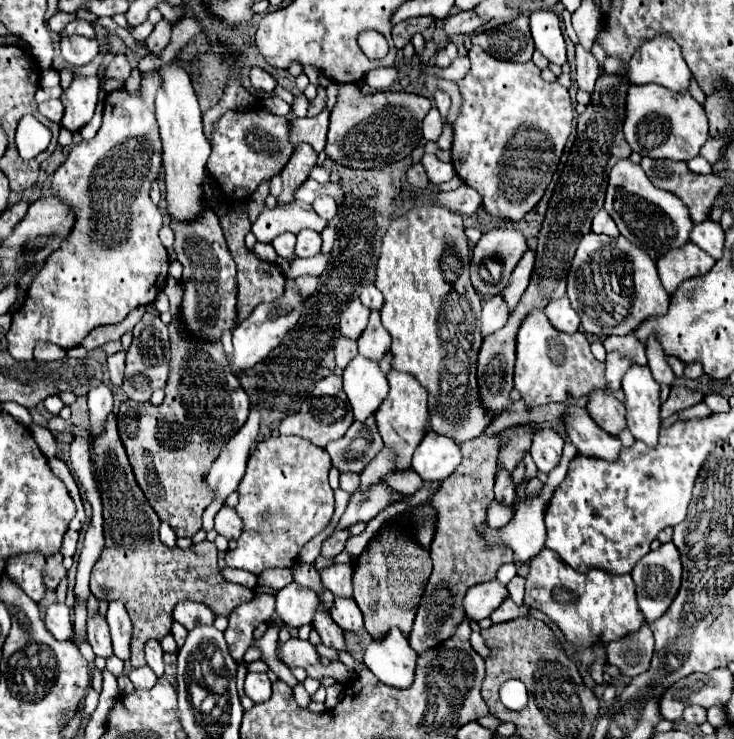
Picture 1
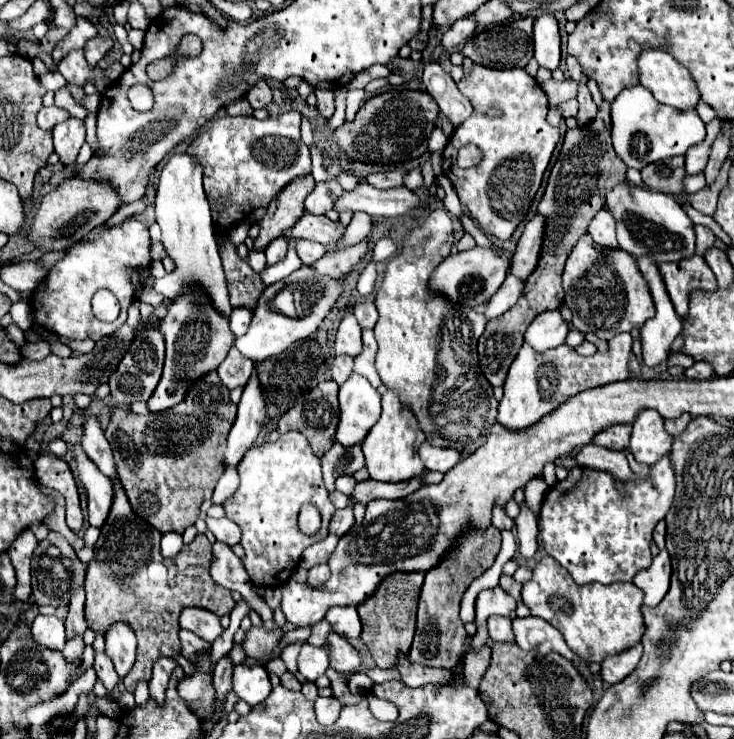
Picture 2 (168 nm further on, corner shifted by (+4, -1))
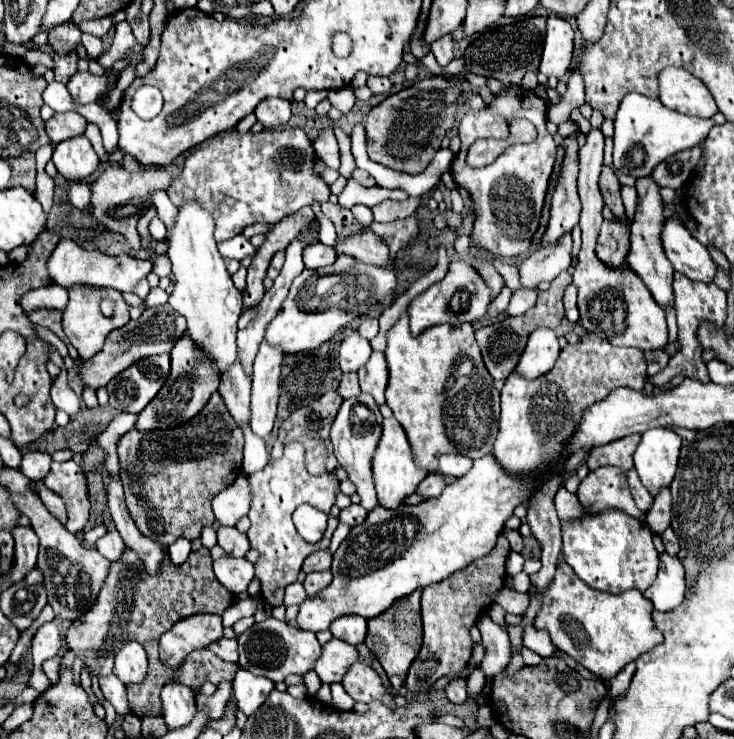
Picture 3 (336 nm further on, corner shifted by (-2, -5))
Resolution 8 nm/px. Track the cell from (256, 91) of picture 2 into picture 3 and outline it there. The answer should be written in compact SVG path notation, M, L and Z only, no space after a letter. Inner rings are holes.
M278 97L272 99L264 99L258 107L256 107L256 117L258 121L264 125L264 131L276 129L280 125L286 125L290 119L290 103Z

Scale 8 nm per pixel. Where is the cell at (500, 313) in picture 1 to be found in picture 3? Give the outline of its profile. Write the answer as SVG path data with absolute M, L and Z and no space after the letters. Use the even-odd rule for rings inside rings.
M566 233L558 243L540 247L520 265L522 287L538 287L540 281L552 281L560 271L566 271L572 261L572 237Z

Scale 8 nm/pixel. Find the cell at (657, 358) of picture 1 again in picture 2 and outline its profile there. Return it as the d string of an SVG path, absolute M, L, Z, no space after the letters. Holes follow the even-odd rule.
M636 257L638 267L642 275L646 277L650 285L650 293L654 297L656 315L644 323L640 329L640 341L642 341L642 359L648 367L658 367L668 361L670 357L670 345L682 331L682 319L674 311L672 301L666 293L664 281L660 277L660 271L656 263L648 257Z

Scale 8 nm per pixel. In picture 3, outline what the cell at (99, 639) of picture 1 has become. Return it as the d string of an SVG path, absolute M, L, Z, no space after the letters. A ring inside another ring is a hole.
M114 675L102 677L100 689L102 689L104 697L114 705L120 719L126 719L128 715L132 715L132 711L128 707L128 699L126 699L126 685L120 679L116 679Z

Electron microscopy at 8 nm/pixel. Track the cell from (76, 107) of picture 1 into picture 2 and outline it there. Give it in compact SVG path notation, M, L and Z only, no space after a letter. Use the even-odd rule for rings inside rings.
M68 117L64 123L56 125L52 131L54 131L54 151L60 155L60 161L64 165L74 165L74 159L86 135L84 121L76 117Z

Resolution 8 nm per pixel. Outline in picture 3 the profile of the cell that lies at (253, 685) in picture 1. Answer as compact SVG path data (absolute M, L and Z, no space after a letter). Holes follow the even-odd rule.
M240 669L234 677L232 697L236 699L238 709L244 715L252 715L266 701L272 689L274 689L274 683L270 679L256 677L256 675L250 675L250 671Z

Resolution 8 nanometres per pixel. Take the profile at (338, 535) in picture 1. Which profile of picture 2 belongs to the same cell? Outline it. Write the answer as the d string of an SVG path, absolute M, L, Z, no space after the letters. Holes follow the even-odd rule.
M346 507L346 509L340 509L334 513L332 521L330 521L330 535L336 535L336 537L342 537L346 535L354 525L354 515L352 515L352 507Z

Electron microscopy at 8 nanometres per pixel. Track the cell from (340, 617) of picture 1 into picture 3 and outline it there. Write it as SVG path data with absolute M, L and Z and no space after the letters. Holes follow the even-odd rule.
M344 615L340 619L336 619L330 625L330 633L336 639L342 639L350 645L358 645L364 643L366 637L366 619L362 619L360 615Z

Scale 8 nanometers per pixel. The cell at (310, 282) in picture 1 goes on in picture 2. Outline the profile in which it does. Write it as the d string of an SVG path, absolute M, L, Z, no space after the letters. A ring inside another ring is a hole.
M364 239L362 243L358 243L354 247L344 249L340 253L328 253L310 267L316 269L316 273L324 273L328 277L342 279L348 271L352 271L356 267L356 263L366 255L366 251L368 251L368 239Z

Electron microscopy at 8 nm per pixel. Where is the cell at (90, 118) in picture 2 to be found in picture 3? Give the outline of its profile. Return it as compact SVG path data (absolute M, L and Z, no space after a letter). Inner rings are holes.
M108 165L106 171L92 183L92 219L102 223L106 229L120 233L130 249L140 249L140 237L136 231L138 219L154 205L150 193L154 191L168 191L170 183L176 177L164 169L140 169L140 171L126 171L118 165Z

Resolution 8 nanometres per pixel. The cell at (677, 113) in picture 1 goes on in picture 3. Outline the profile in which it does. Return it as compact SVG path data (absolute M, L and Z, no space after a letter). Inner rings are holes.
M628 93L614 119L614 167L632 177L648 177L662 159L700 145L708 131L714 127L714 119L688 117L666 109L658 99L644 97L640 93Z

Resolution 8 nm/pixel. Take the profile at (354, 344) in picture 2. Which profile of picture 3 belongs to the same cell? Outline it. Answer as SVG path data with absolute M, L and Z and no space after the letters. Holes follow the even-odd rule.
M356 331L352 335L348 335L342 345L340 345L340 369L346 371L358 371L358 367L362 367L366 363L366 359L370 357L372 347L366 339L362 339Z

